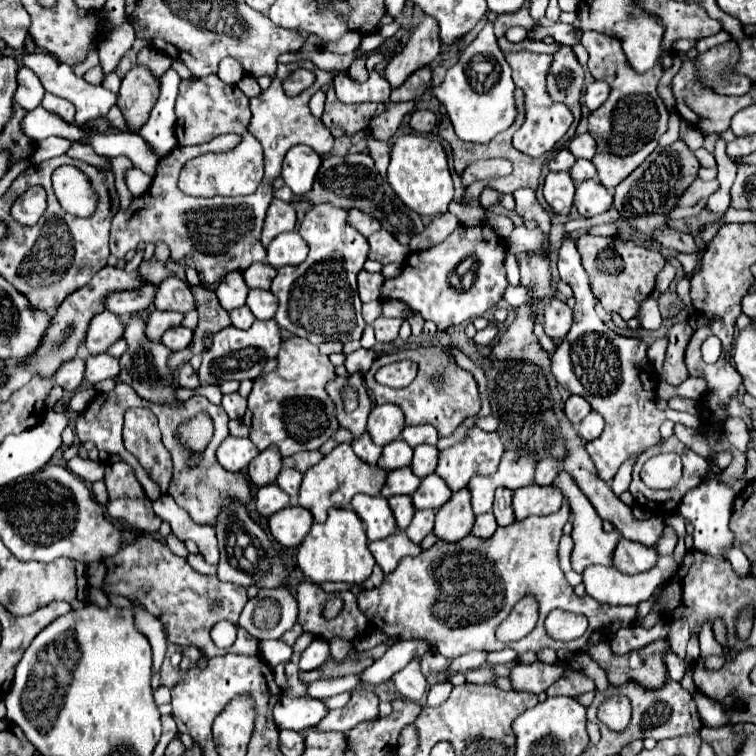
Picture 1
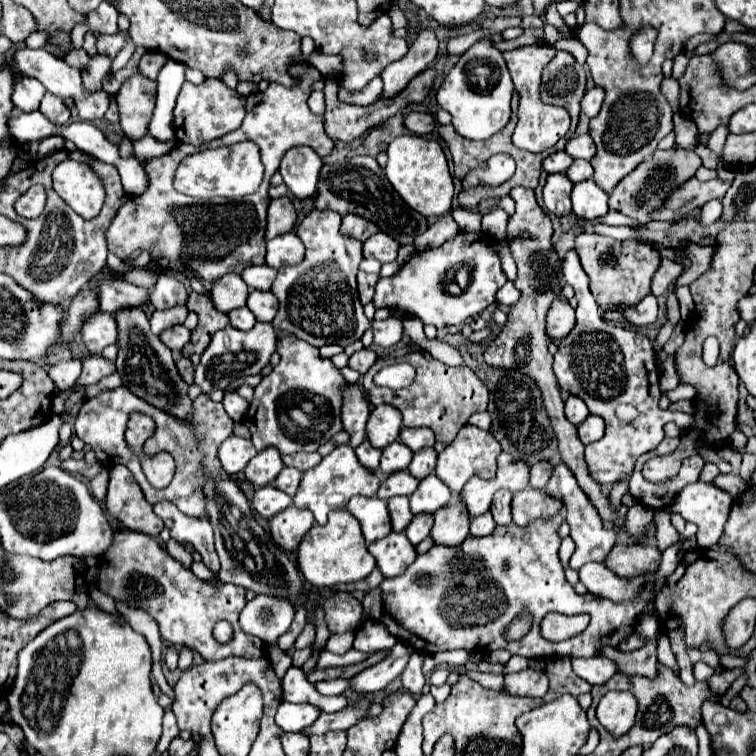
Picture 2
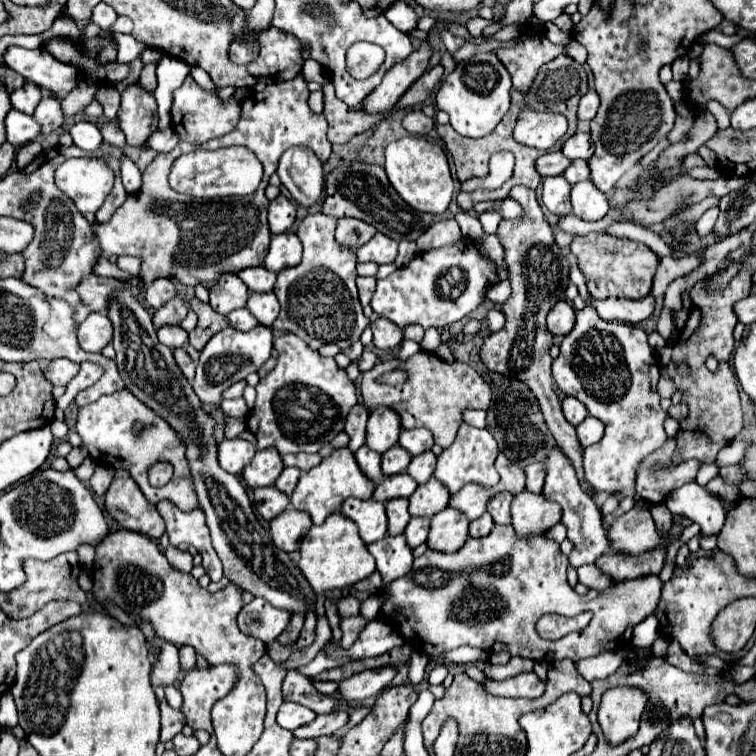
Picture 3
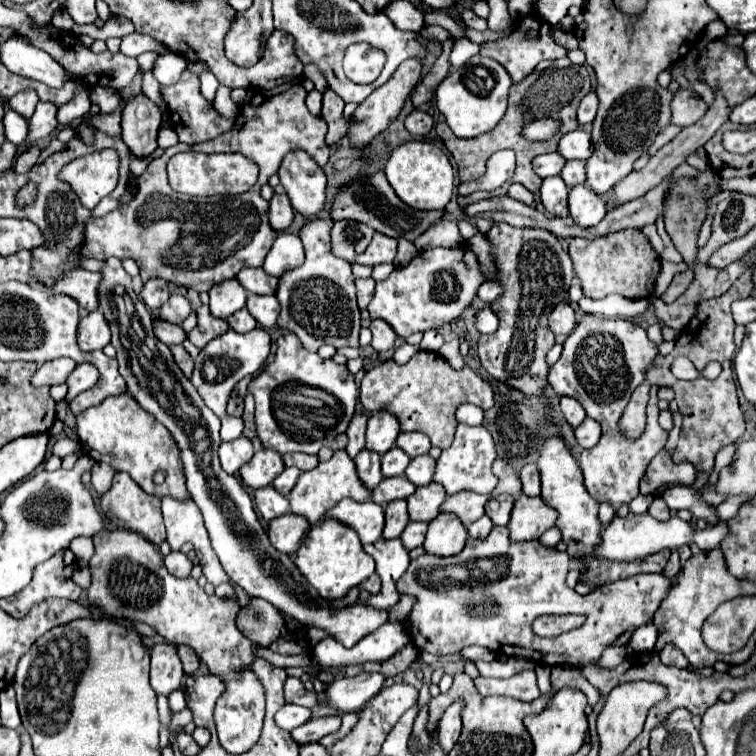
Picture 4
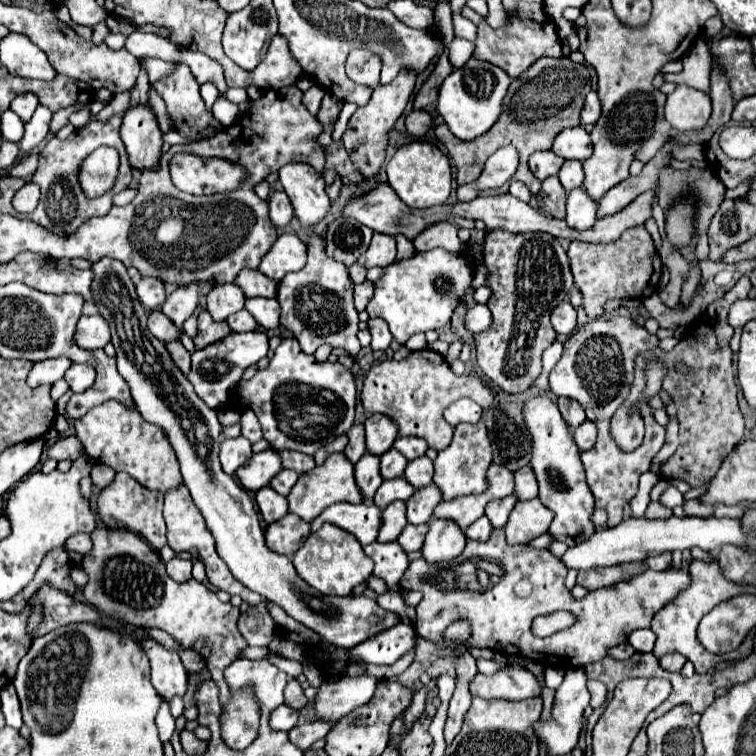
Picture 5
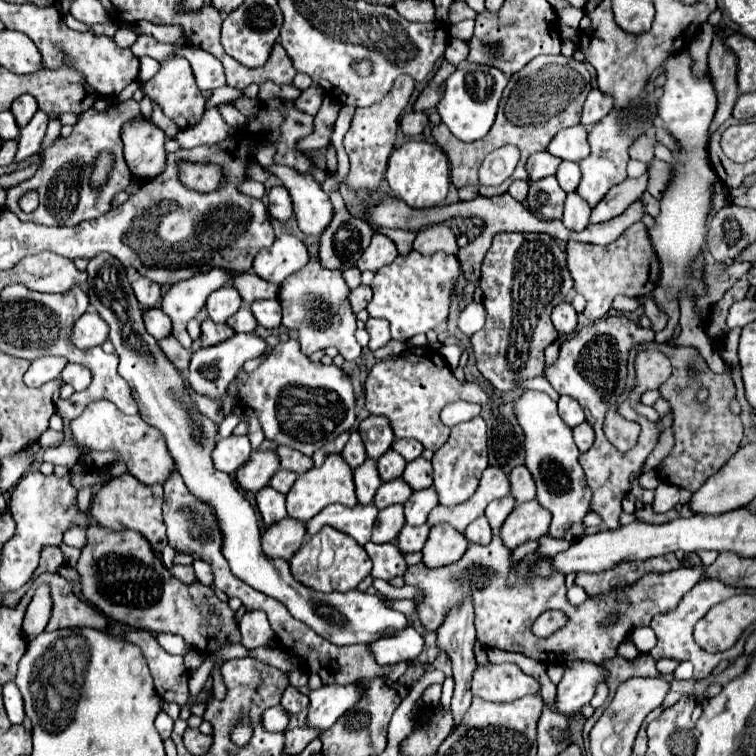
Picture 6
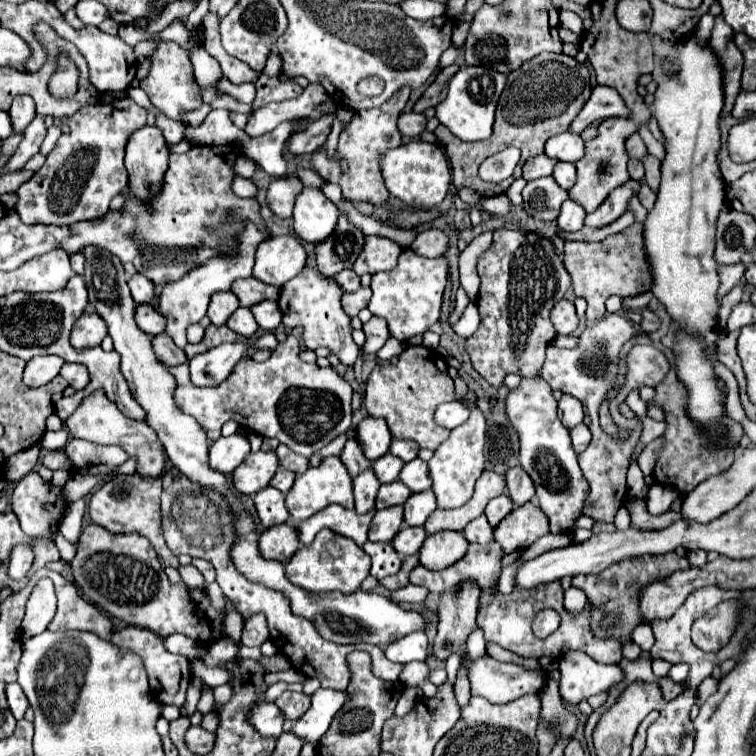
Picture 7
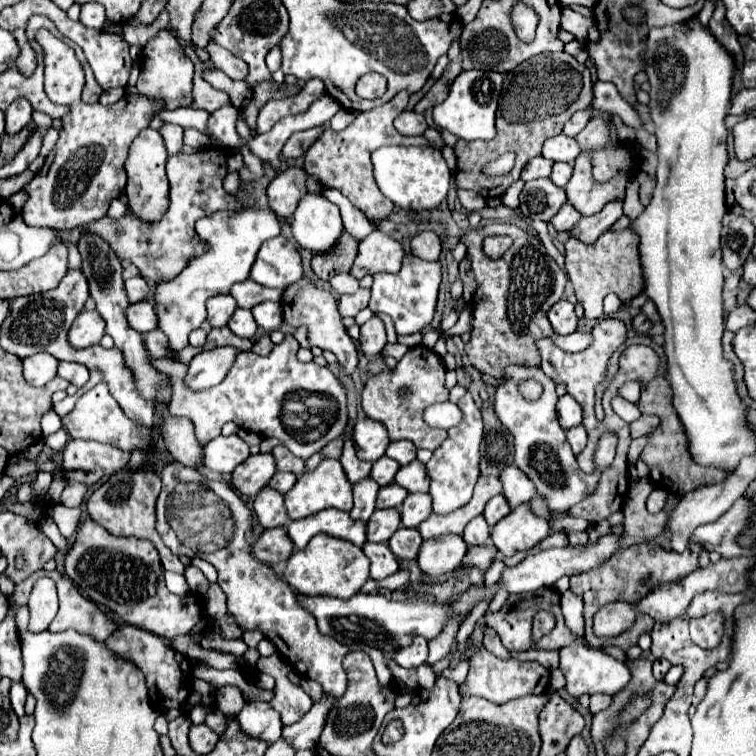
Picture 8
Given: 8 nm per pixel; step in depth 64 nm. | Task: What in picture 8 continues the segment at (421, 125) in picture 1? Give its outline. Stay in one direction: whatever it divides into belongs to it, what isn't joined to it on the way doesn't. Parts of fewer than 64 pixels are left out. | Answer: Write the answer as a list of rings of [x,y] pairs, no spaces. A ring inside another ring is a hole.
[[[408,110],[402,112],[402,114],[394,120],[394,126],[396,126],[396,130],[398,130],[402,136],[418,136],[418,134],[424,134],[424,130],[428,128],[422,114],[418,114],[418,112],[408,112]]]

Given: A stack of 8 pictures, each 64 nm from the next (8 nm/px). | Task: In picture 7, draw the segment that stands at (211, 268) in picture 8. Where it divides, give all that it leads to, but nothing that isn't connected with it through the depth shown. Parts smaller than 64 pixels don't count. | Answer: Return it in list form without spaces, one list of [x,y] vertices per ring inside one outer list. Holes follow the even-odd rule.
[[[246,220],[244,230],[234,236],[234,242],[236,242],[236,250],[234,252],[216,254],[214,258],[210,258],[204,264],[200,264],[200,266],[192,268],[190,272],[186,272],[180,280],[170,282],[170,284],[166,284],[162,288],[162,292],[158,296],[158,312],[166,318],[166,334],[174,340],[176,346],[184,348],[188,344],[188,340],[186,340],[186,328],[190,324],[200,322],[206,316],[206,306],[208,306],[208,300],[210,300],[212,294],[216,294],[220,290],[230,290],[230,286],[232,286],[234,280],[248,278],[252,274],[256,248],[266,238],[270,238],[270,230],[262,230],[254,222]]]

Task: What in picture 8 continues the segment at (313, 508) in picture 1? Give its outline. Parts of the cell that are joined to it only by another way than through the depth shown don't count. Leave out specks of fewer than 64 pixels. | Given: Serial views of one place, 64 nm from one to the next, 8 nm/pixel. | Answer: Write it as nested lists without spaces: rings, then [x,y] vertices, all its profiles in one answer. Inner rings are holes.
[[[324,458],[314,472],[306,472],[302,478],[298,478],[294,488],[284,496],[284,506],[286,506],[288,516],[292,520],[306,518],[306,516],[316,514],[324,508],[338,508],[338,510],[350,512],[350,508],[352,508],[352,486],[348,484],[348,478],[344,476],[342,464],[338,460]]]

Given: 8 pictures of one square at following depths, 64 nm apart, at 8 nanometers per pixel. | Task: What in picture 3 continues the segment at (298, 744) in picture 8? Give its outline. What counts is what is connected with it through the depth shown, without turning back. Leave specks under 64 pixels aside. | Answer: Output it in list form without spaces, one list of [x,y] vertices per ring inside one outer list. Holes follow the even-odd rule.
[[[378,668],[378,670],[364,670],[338,682],[336,696],[346,702],[362,702],[370,696],[378,696],[394,678],[396,668]]]

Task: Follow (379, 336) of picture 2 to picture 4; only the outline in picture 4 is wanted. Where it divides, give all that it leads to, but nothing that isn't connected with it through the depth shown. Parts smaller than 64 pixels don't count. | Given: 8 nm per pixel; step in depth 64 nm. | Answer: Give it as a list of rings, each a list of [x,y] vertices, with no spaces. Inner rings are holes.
[[[372,320],[370,330],[372,330],[372,348],[376,352],[384,352],[384,350],[394,348],[396,334],[392,332],[392,328],[384,320]]]

